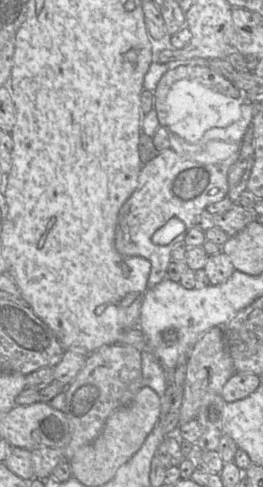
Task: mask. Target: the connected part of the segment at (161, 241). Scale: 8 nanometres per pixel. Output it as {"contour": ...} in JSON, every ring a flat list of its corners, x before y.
{"contour":[[209,141,207,149,212,148,212,157,219,161,213,163,191,160,190,157,178,155,170,147,158,153,153,159,143,164,134,192,122,205,115,229,115,248,121,255,142,256,151,263,147,282,148,289,153,288,167,277,167,268,171,261,174,246,184,241,188,231,194,227,194,221,208,205,222,200,228,193,228,171,239,157,241,143]]}

